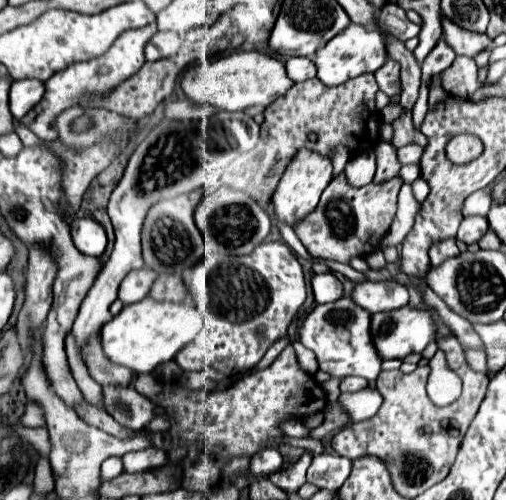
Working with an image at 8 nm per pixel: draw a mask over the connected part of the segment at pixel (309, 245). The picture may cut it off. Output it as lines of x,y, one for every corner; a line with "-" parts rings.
341,173
333,177
321,195
321,201
313,213
297,221
293,231
305,245
313,259
341,261
347,263
351,257
361,257
379,249
379,237
387,233
397,213
397,193
401,189
401,177
395,177
383,185
353,187

